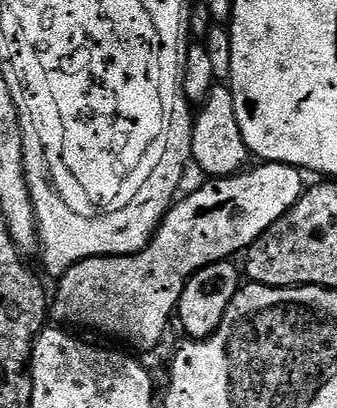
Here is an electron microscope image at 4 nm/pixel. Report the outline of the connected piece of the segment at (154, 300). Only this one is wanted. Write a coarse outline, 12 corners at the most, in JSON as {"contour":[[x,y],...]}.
{"contour":[[290,164],[206,179],[134,256],[56,281],[52,319],[155,347],[190,278],[307,187]]}

